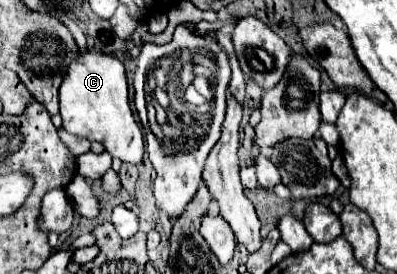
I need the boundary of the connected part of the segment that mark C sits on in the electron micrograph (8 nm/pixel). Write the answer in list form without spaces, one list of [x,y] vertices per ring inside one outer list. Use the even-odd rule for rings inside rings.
[[[93,46],[79,50],[79,56],[71,60],[59,86],[59,108],[63,130],[69,134],[101,142],[105,152],[129,164],[139,164],[143,160],[143,128],[131,114],[125,68],[115,56],[97,52]]]

